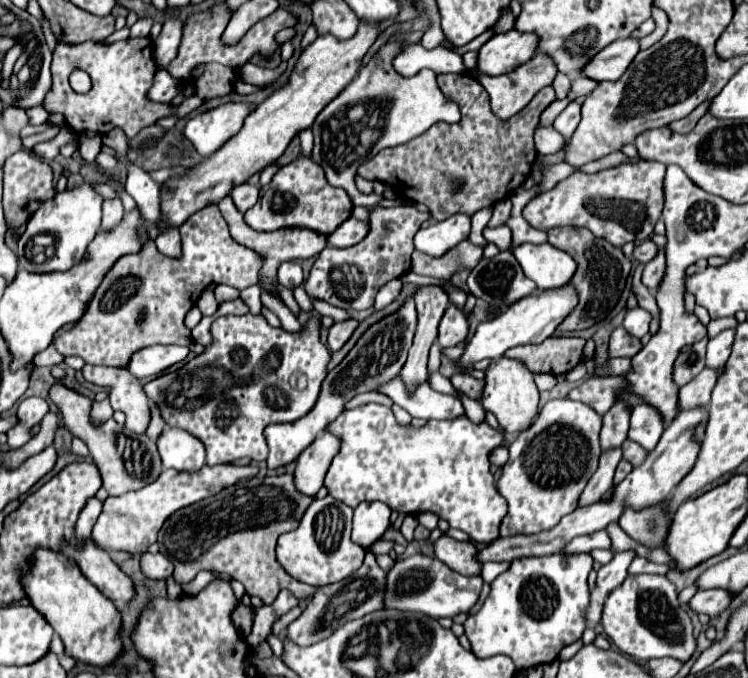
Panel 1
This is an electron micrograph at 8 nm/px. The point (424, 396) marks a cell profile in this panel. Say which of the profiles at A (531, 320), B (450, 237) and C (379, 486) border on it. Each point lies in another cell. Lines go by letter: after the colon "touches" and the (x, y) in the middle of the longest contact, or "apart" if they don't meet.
A: apart
B: apart
C: touches (444, 419)

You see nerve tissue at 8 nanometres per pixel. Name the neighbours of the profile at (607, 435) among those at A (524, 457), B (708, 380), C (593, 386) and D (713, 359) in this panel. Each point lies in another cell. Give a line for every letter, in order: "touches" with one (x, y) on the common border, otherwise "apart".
A: touches (599, 433)
B: apart
C: touches (609, 408)
D: apart

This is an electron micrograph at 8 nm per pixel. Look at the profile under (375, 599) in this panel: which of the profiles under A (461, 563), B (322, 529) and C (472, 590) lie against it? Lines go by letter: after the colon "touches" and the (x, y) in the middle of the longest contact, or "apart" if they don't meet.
A: apart
B: touches (347, 576)
C: touches (384, 589)

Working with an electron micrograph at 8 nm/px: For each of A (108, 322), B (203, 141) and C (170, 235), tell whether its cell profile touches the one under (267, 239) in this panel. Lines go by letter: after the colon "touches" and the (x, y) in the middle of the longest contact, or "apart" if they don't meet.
A: touches (240, 242)
B: apart
C: apart

